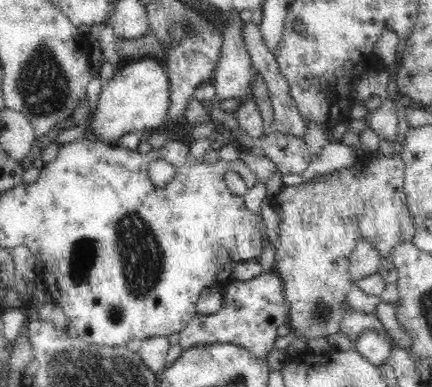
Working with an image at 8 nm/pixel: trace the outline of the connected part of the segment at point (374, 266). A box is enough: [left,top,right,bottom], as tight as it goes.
[350,238,382,282]

